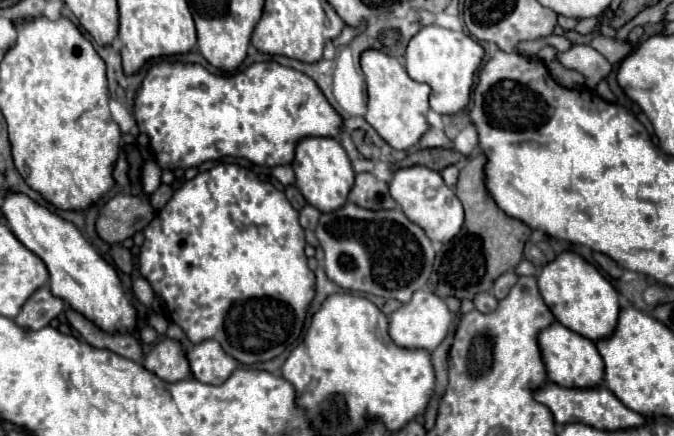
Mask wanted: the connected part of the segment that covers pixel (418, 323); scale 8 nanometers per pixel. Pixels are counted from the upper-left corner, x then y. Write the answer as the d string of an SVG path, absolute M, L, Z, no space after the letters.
M417 290L413 294L411 302L403 304L399 310L395 310L389 316L389 336L399 348L433 352L443 342L443 338L447 336L451 320L453 320L453 316L447 308L447 304L439 296L435 296L429 290Z

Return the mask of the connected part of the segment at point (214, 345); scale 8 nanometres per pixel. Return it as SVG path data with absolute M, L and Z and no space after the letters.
M205 340L185 352L191 374L205 384L223 384L237 368L237 360L227 356L219 342Z

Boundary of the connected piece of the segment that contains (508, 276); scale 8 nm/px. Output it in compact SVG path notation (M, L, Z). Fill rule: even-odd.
M505 272L505 274L493 284L493 296L499 298L499 300L503 300L503 298L509 294L509 290L511 290L511 286L513 286L515 282L517 282L517 274Z

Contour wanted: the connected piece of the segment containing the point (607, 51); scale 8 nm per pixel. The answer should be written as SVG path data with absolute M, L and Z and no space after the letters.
M597 36L591 46L601 52L611 64L623 60L631 52L631 42L629 40L619 40L619 38L609 38L609 36Z

